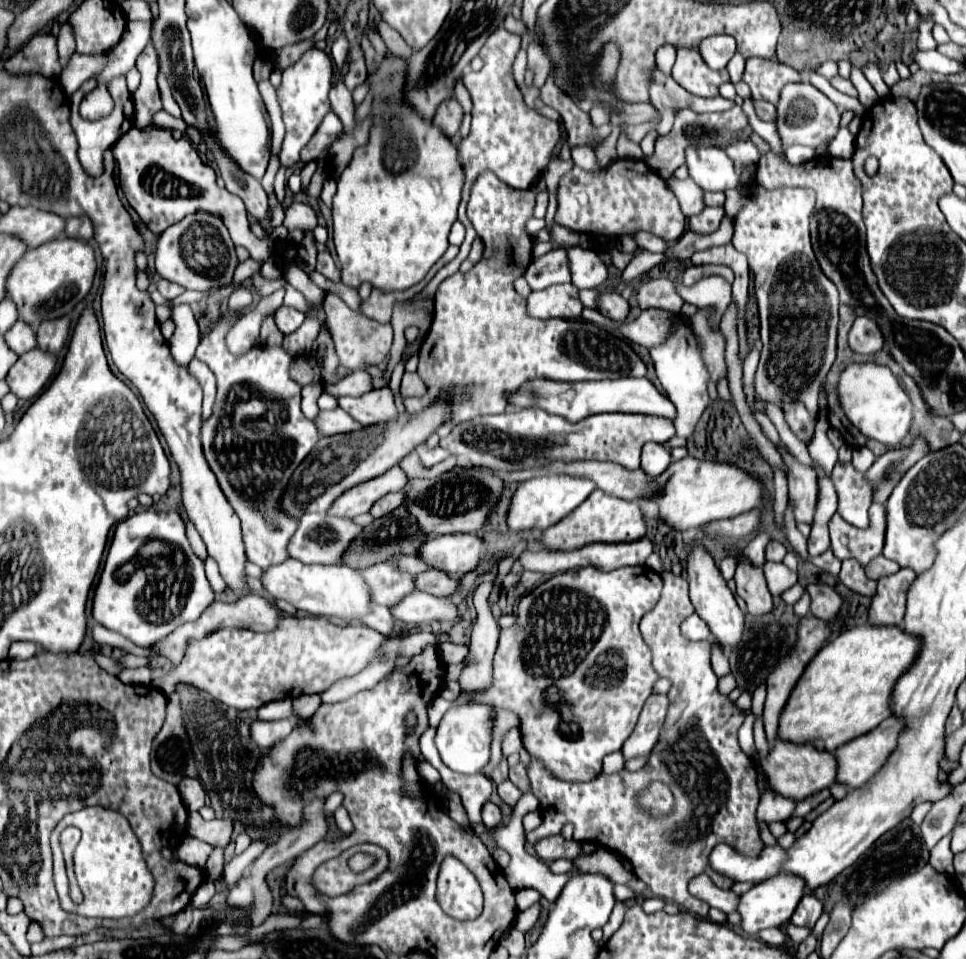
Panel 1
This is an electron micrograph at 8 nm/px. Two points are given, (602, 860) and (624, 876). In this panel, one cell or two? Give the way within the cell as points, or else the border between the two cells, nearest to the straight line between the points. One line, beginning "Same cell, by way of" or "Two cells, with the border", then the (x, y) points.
Same cell, by way of (613, 868)

